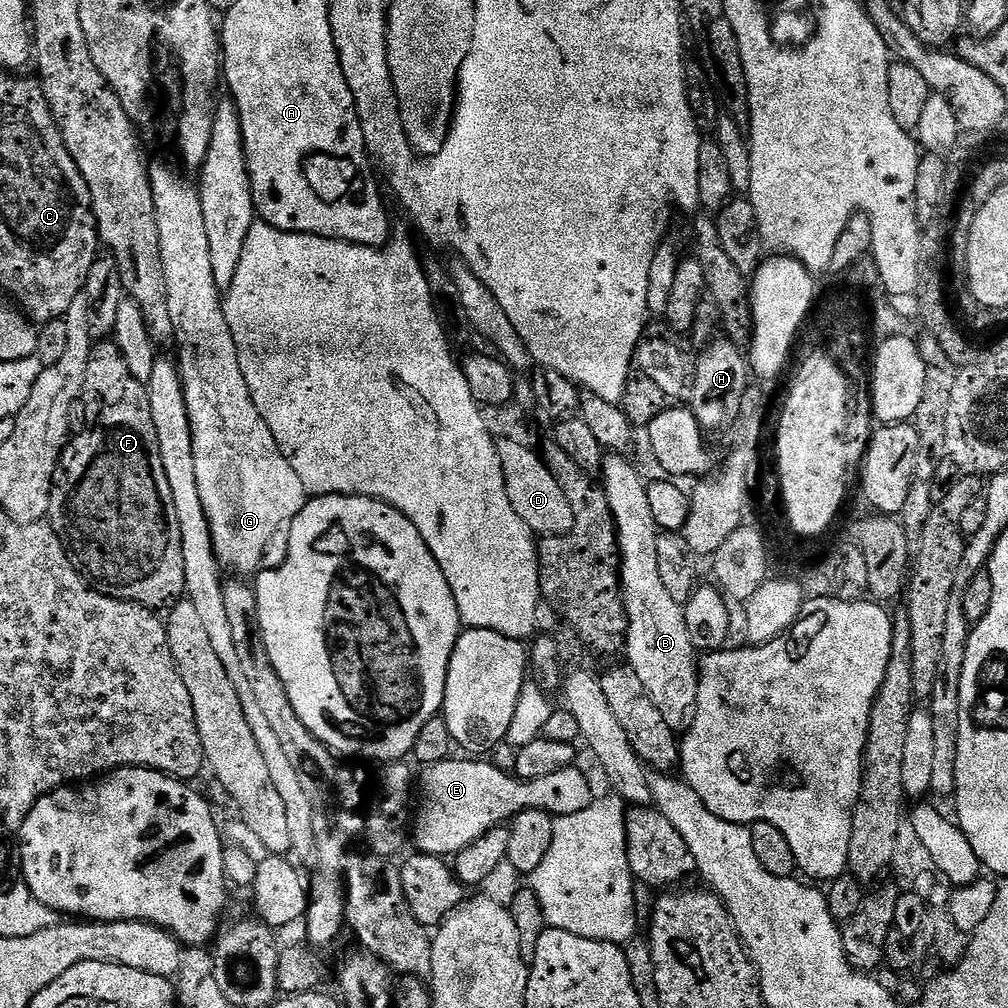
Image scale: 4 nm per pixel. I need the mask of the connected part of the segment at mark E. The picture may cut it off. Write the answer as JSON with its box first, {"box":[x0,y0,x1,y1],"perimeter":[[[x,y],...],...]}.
{"box":[414,758,594,857],"perimeter":[[[449,758],[437,764],[427,765],[423,769],[424,777],[418,780],[418,803],[414,808],[414,840],[421,853],[426,856],[451,857],[461,852],[470,842],[482,838],[486,830],[499,828],[505,822],[511,821],[522,810],[530,808],[549,812],[553,818],[578,814],[578,810],[586,810],[594,799],[592,784],[580,766],[563,768],[554,774],[545,774],[542,778],[522,780],[515,774],[503,772],[492,764],[483,764],[480,760],[456,760]]]}

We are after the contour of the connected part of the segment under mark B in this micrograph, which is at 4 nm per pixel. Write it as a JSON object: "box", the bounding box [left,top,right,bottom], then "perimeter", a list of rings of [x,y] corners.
{"box":[602,454,698,730],"perimeter":[[[624,454],[605,455],[603,476],[602,487],[606,502],[610,502],[620,543],[620,592],[624,595],[628,619],[626,663],[638,674],[642,686],[646,686],[646,694],[658,706],[662,718],[666,718],[671,728],[680,730],[689,723],[696,706],[698,649],[690,638],[684,608],[670,598],[658,574],[658,529],[650,510],[648,484]]]}

